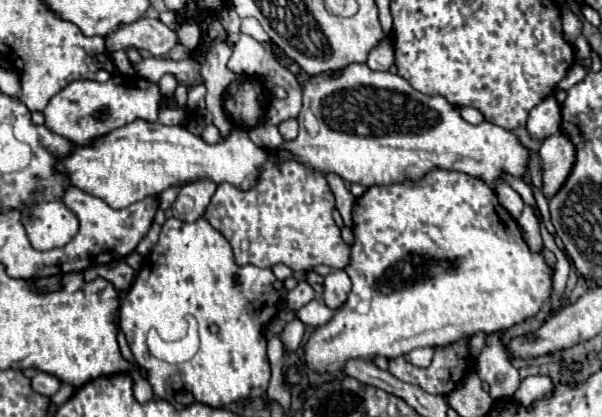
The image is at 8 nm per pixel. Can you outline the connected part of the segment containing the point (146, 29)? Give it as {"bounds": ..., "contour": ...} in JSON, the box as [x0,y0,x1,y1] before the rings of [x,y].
{"bounds":[105,19,179,57],"contour":[[[139,19],[129,25],[119,25],[117,31],[105,37],[107,51],[127,51],[127,49],[145,49],[153,57],[167,55],[169,49],[179,43],[177,33],[165,27],[159,19]]]}

